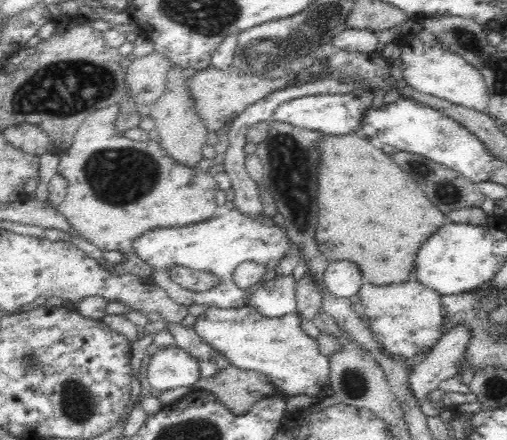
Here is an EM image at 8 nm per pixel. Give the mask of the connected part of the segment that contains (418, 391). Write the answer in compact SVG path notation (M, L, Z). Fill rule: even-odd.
M455 325L442 336L442 340L429 355L412 368L408 373L409 389L417 400L429 400L428 395L440 388L443 380L458 376L457 370L461 366L461 358L467 351L471 336L469 325Z

